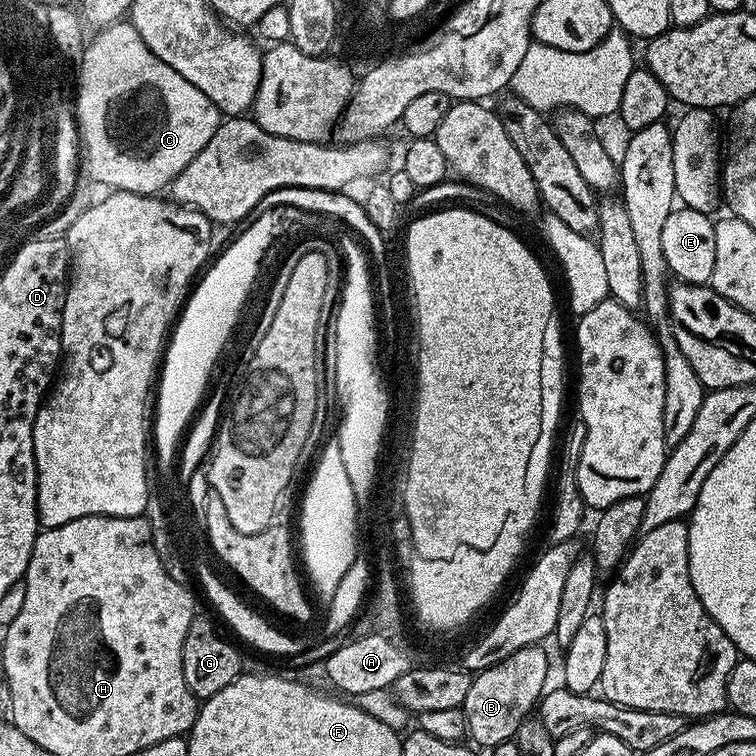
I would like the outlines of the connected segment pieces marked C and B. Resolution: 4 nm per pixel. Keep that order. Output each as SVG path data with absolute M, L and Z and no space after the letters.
M130 22L114 23L109 28L97 31L93 36L96 37L92 41L90 39L87 41L84 57L80 64L78 87L75 89L74 111L75 119L78 121L78 140L82 145L83 167L84 164L88 167L90 179L105 184L105 189L108 190L137 192L143 196L163 193L163 188L165 191L171 185L173 178L182 174L182 170L186 170L186 166L190 166L190 162L194 162L198 150L202 150L202 146L206 146L206 142L210 142L210 138L214 138L214 130L218 130L222 113L214 102L210 102L210 98L206 98L202 94L202 90L198 90L198 86L186 82L186 78L182 78L182 74L178 74L178 70L166 66L166 62L162 62L162 58L155 56L146 46L146 42L142 42L138 30L134 30L134 26Z
M540 646L523 648L473 675L462 709L468 727L467 739L473 740L473 745L481 744L485 750L497 748L502 742L513 739L518 726L533 715L549 683L548 656L542 649Z

